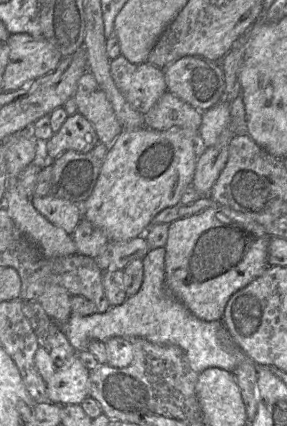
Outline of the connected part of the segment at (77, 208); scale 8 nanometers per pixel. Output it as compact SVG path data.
M51 195L32 196L34 208L54 226L71 235L81 220L81 204Z

